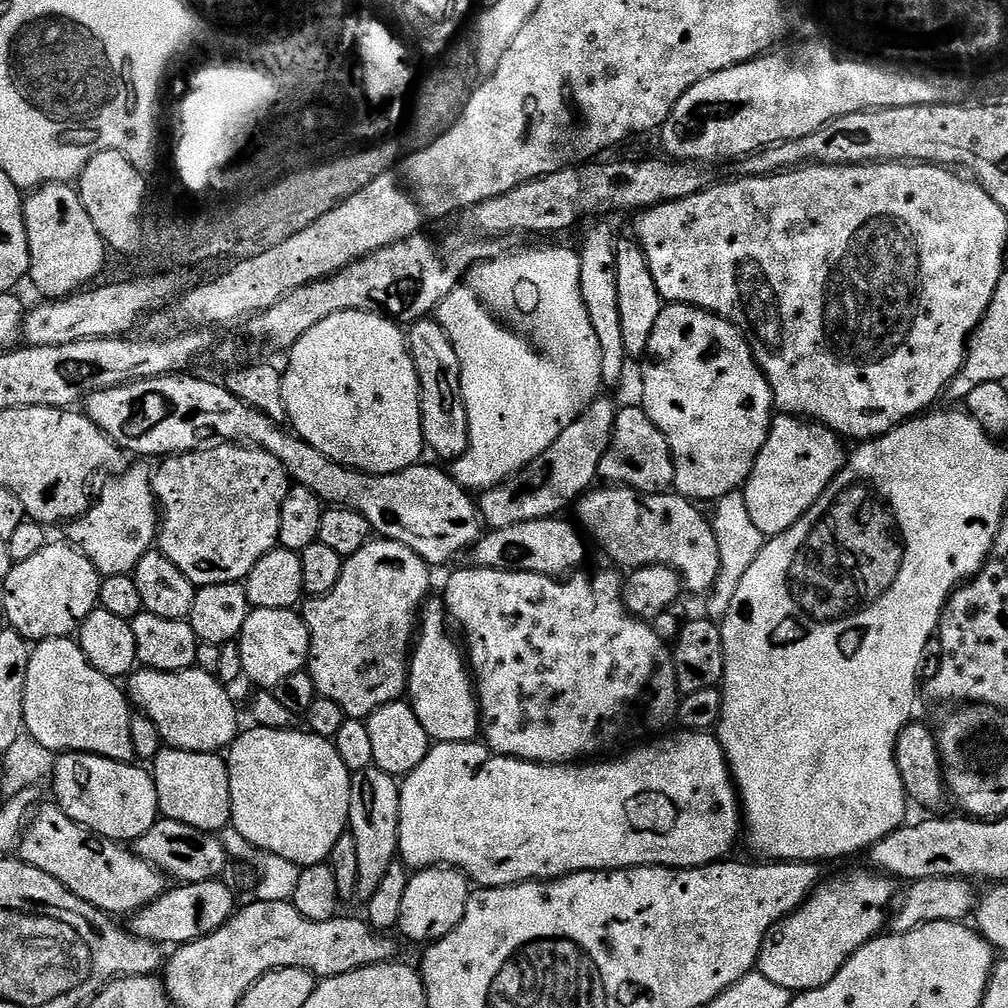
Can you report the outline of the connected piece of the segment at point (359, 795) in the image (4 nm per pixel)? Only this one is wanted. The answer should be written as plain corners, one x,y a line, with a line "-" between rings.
375,766
352,773
348,832
358,850
358,886
354,896
360,902
367,902
370,894
378,890
378,882
382,882
386,870
397,861
400,850
400,784
397,777

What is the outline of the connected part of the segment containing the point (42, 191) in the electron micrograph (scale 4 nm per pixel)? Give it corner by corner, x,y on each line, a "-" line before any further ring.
71,183
44,184
29,191
24,201
24,221
30,246
28,276
33,286
44,295
41,297
48,300
67,298
87,289
95,281
92,279
103,270
104,252
106,253
104,239
98,234
98,226
90,222
90,214
86,214
86,206
82,206
80,201
80,193

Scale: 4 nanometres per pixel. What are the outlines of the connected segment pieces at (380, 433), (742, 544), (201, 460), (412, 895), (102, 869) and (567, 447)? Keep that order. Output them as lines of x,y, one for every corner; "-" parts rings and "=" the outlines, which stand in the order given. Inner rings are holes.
378,312
330,314
330,318
322,318
322,322
318,322
318,326
310,326
310,330
306,330
306,334
302,334
302,338
298,338
296,345
287,353
288,365
283,365
282,368
284,378
282,398
288,411
287,423
292,423
291,431
310,446
314,446
314,450
326,454
326,458
330,458
334,463
342,464
346,468
355,468
357,472
369,472
371,476
394,474
406,470
411,464
421,463
423,456
420,455
425,455
426,452
422,434
422,414
420,413
420,379
414,370
414,362
410,358
405,329
403,327
400,329
399,326
401,327
395,319
381,316
=
737,490
726,494
721,500
715,501
714,508
716,508
716,513
711,513
710,519
714,538
718,538
720,569
715,586
706,596
706,600
708,600
706,616
707,619
720,622
723,621
726,610
730,610
730,602
734,602
738,582
742,582
746,570
750,570
750,566
754,566
754,558
758,558
758,554
764,549
766,537
750,519
750,510
746,510
746,498
743,491
=
220,442
215,446
205,446
199,452
182,452
178,456
165,456
159,464
160,469
152,472
152,492
156,496
158,505
158,551
166,558
170,558
170,562
174,562
174,566
178,566
178,570
182,570
182,574
186,574
188,581
197,588
235,584
247,580
250,570
254,570
254,566
258,566
262,557
270,554
280,543
278,522
282,518
282,502
286,502
286,494
290,487
290,477
284,468
284,463
274,458
274,454
270,454
264,448
239,442
=
451,866
421,868
413,871
408,877
406,895
400,907
400,923
398,932
419,946
427,946
434,940
440,940
466,914
466,902
470,895
470,881
463,872
=
55,802
43,804
41,803
35,809
30,823
25,827
18,841
18,856
25,864
50,874
50,878
62,882
62,886
66,886
66,890
70,890
77,898
109,914
137,912
139,908
155,902
166,891
164,873
150,866
150,862
146,862
141,856
136,855
131,847
114,840
106,840
102,836
97,836
95,832
89,832
78,822
71,820
=
603,396
593,400
577,420
570,422
570,426
558,434
558,442
554,442
550,450
515,476
479,493
478,509
489,529
559,517
597,483
600,463
612,441
618,411
618,404

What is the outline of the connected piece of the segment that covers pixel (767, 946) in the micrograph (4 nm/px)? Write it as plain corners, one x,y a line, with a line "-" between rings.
867,870
868,872
848,872
845,876
836,876
833,880
825,879
823,882
816,885
812,889
807,900
800,905
796,911
790,913
789,916
784,917
783,920
776,921
772,929
766,934
766,938
760,947
760,959
758,961
758,971
766,978
770,978
770,982
774,982
778,986
782,986
787,992
799,994
802,992
809,992
815,988
826,986
826,982
830,982
838,974
838,970
842,970
842,966
846,966
846,962
852,955
860,949
863,944
868,944
877,936
885,931
886,925
890,920
890,909
894,904
894,896
892,900
892,884
893,881
887,875
881,874
876,870

